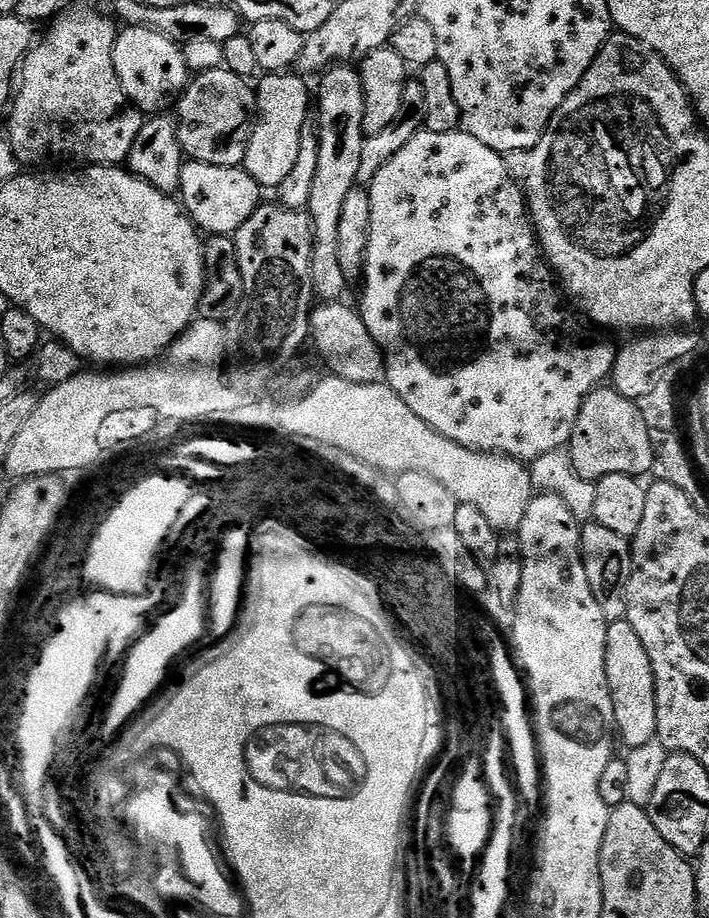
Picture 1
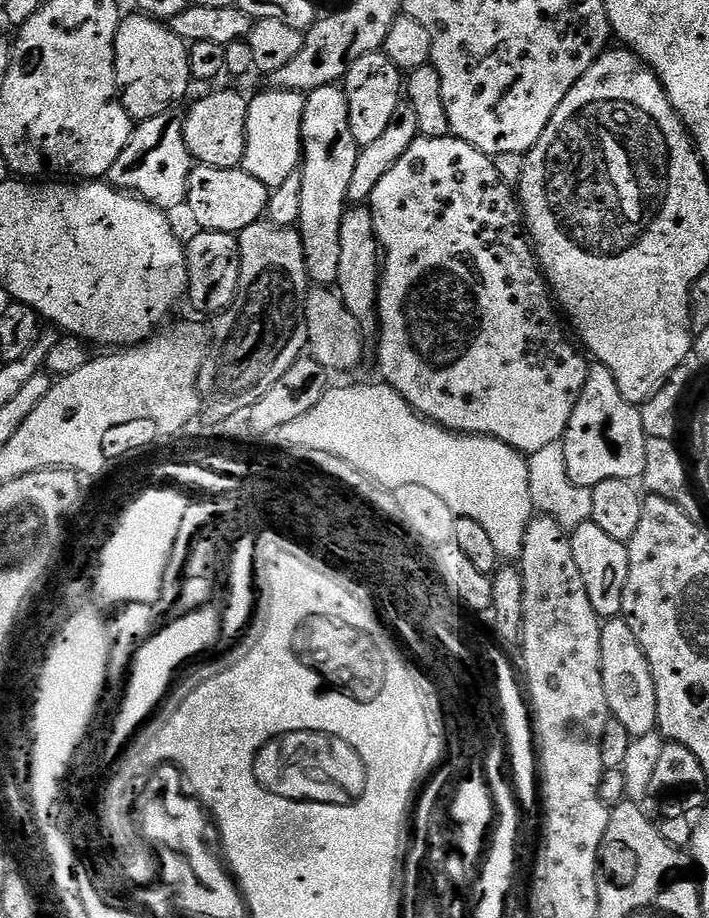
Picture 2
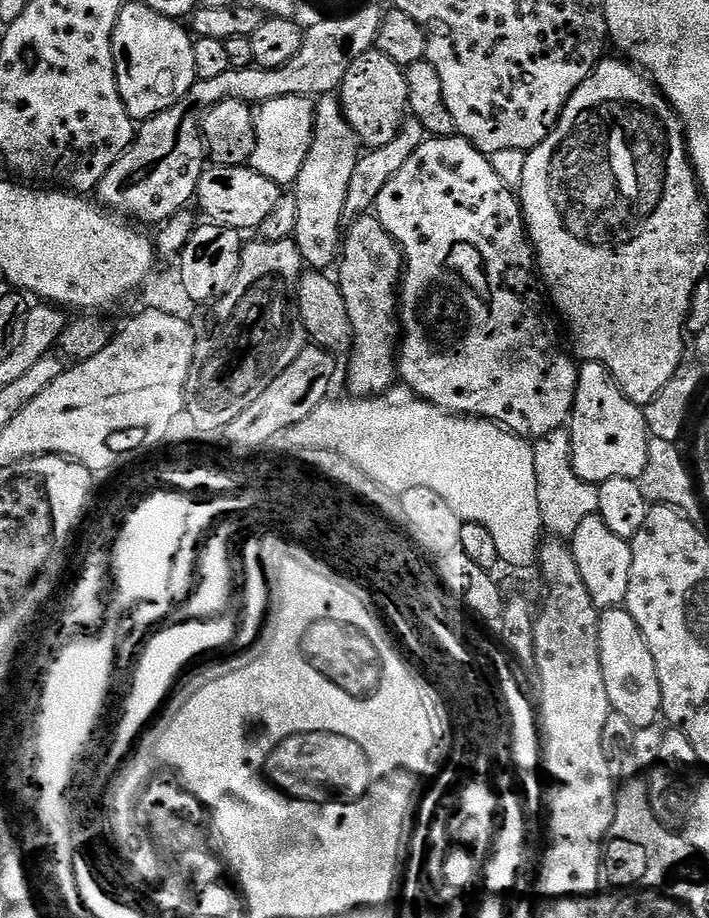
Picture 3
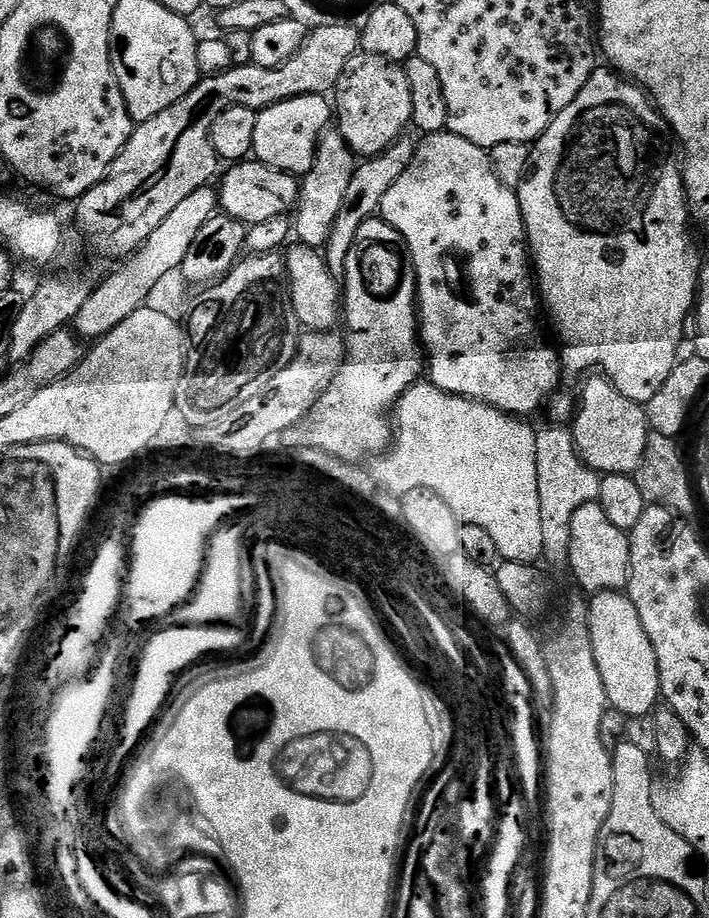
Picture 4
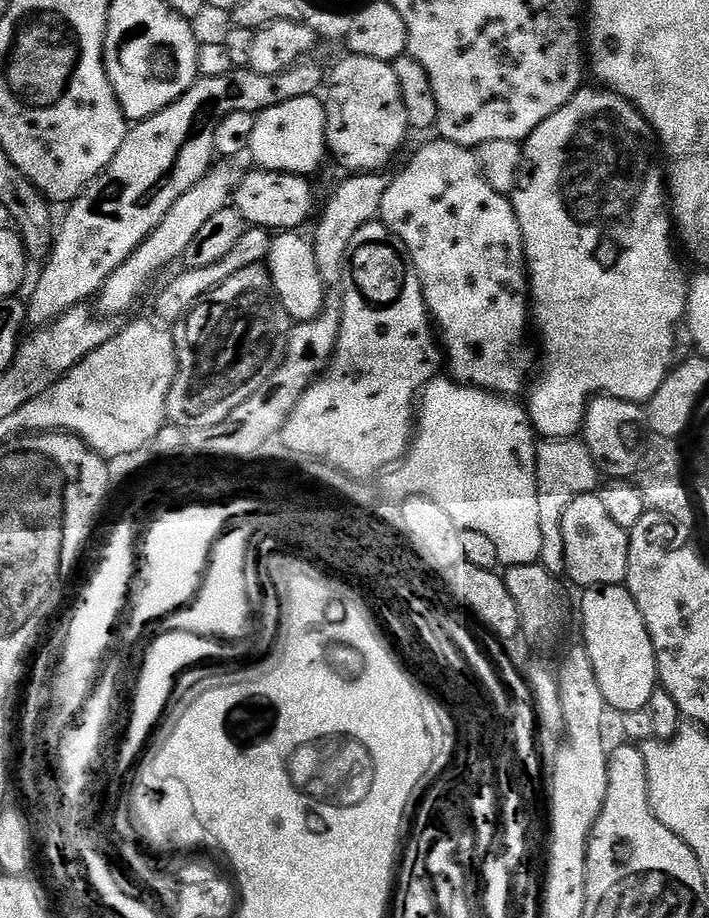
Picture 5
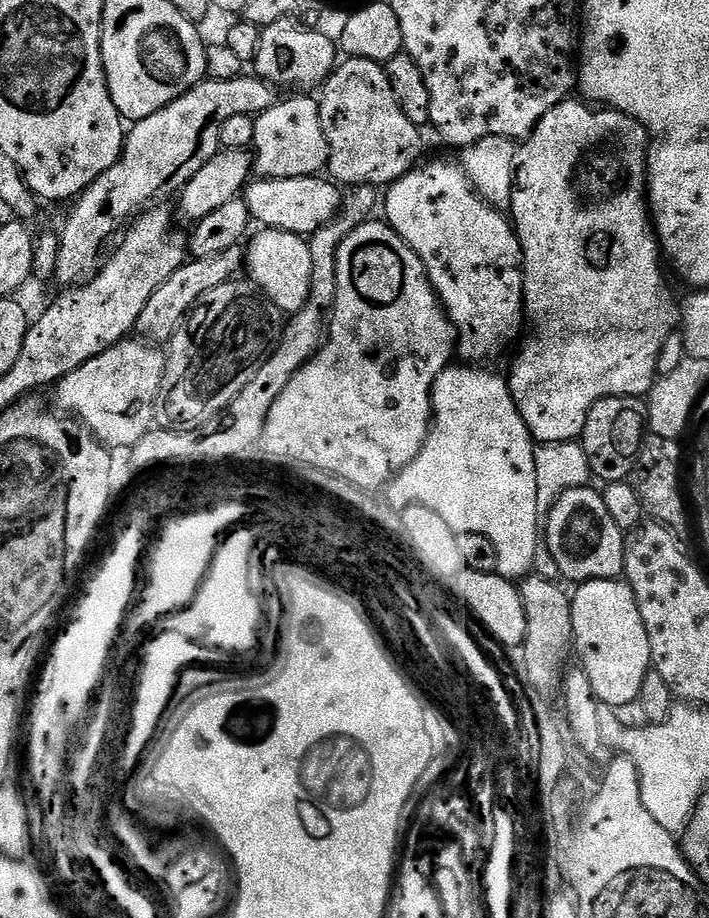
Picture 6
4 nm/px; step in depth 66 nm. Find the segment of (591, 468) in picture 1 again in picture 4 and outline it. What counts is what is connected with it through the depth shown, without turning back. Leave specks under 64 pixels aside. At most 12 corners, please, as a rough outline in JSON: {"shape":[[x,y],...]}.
{"shape":[[592,374],[570,428],[599,474],[635,473],[647,411]]}

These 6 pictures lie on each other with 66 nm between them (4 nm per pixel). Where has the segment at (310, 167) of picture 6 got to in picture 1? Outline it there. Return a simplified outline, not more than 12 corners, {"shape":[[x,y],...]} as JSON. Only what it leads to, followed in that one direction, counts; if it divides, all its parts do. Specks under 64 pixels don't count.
{"shape":[[268,74],[242,167],[261,186],[294,169],[308,84]]}

